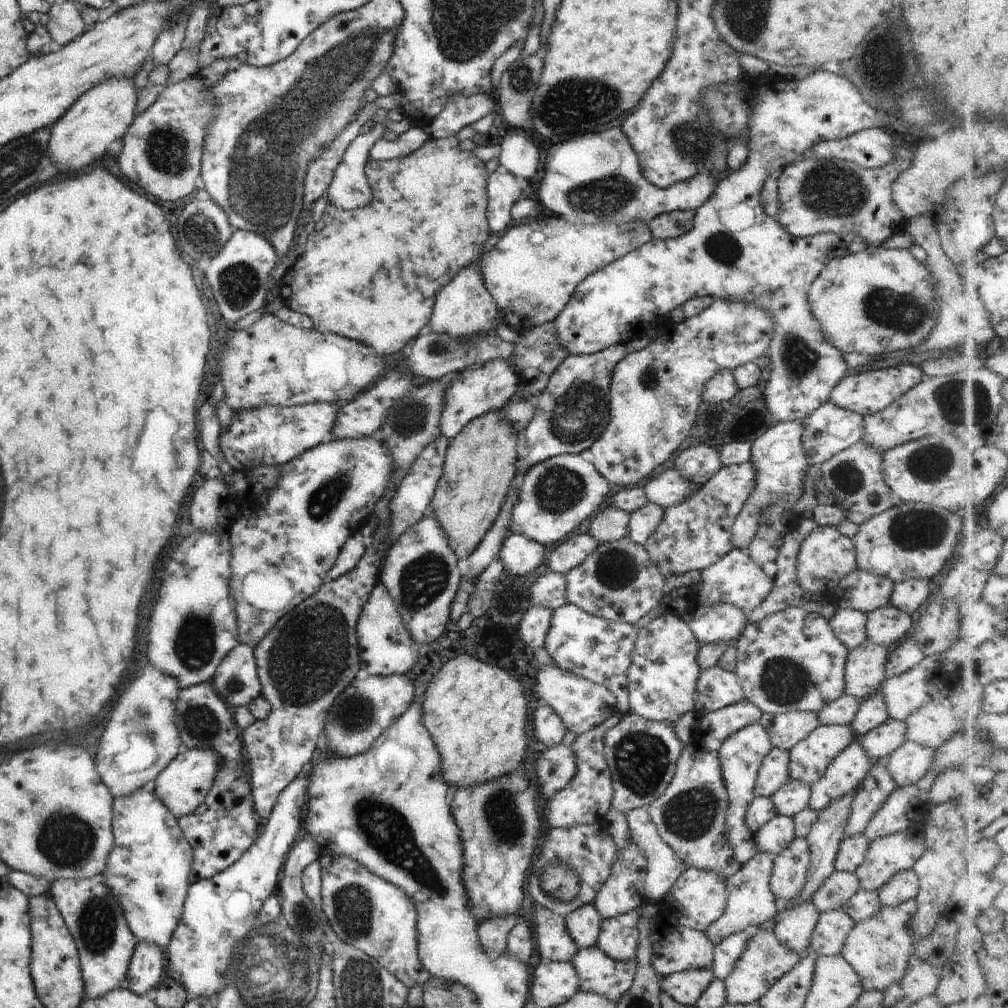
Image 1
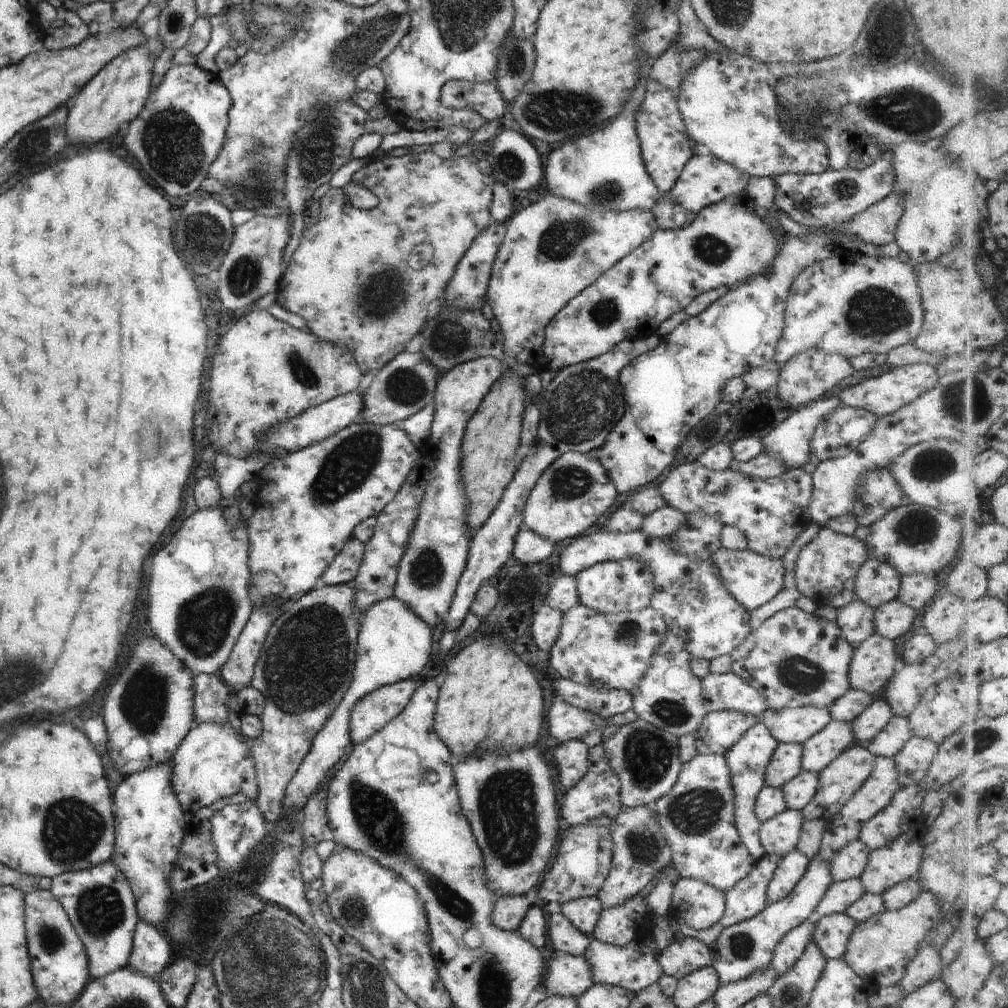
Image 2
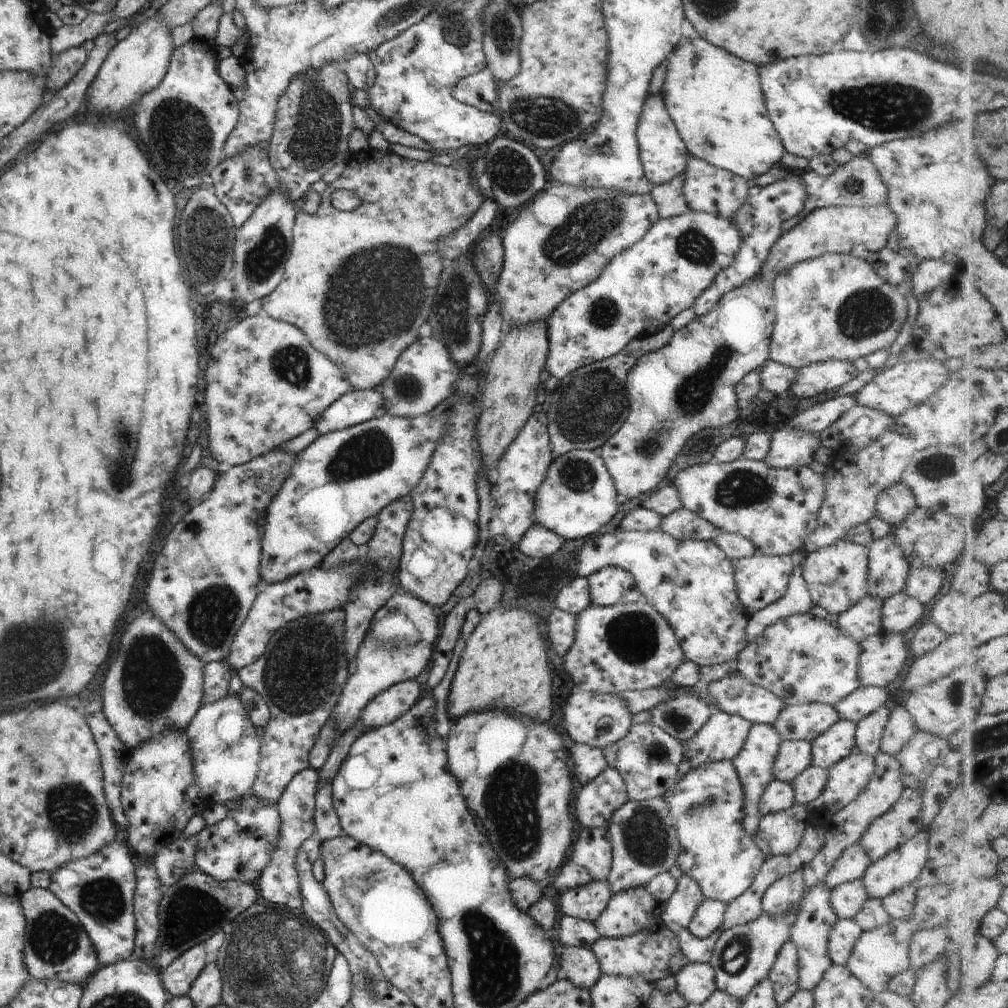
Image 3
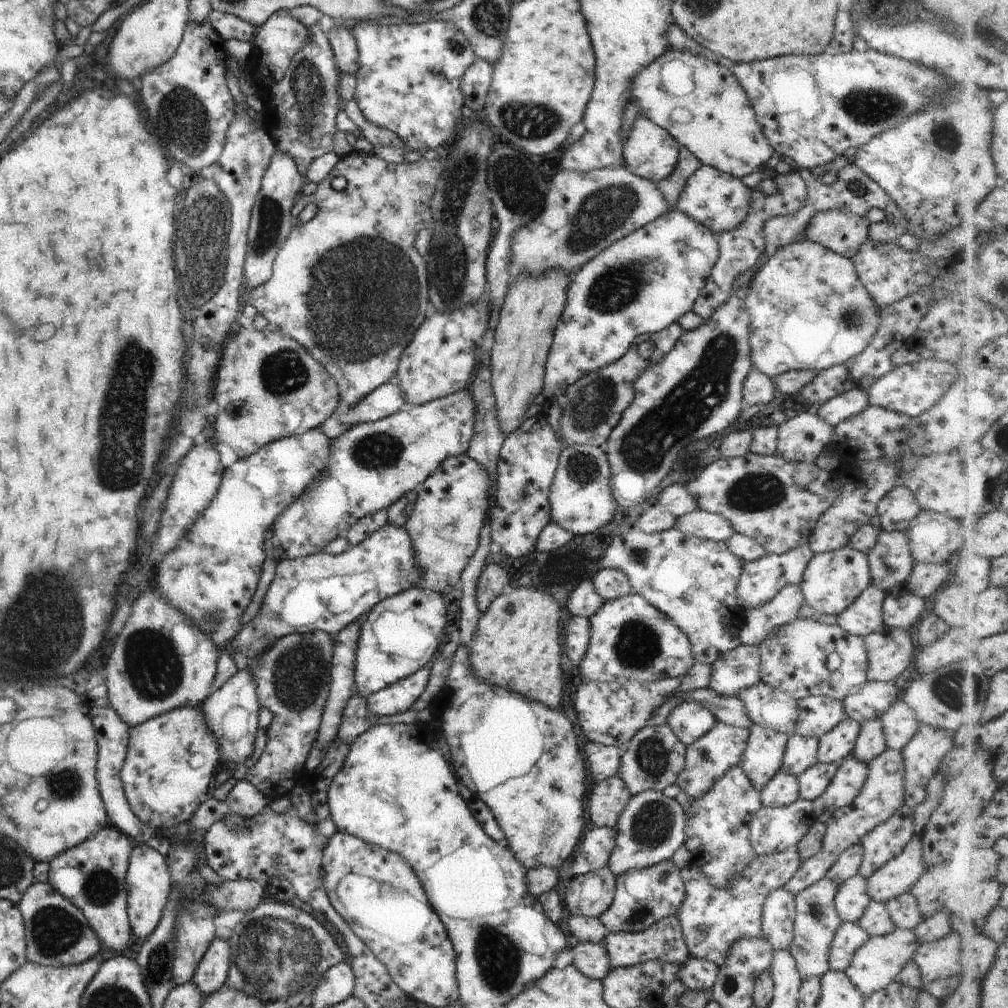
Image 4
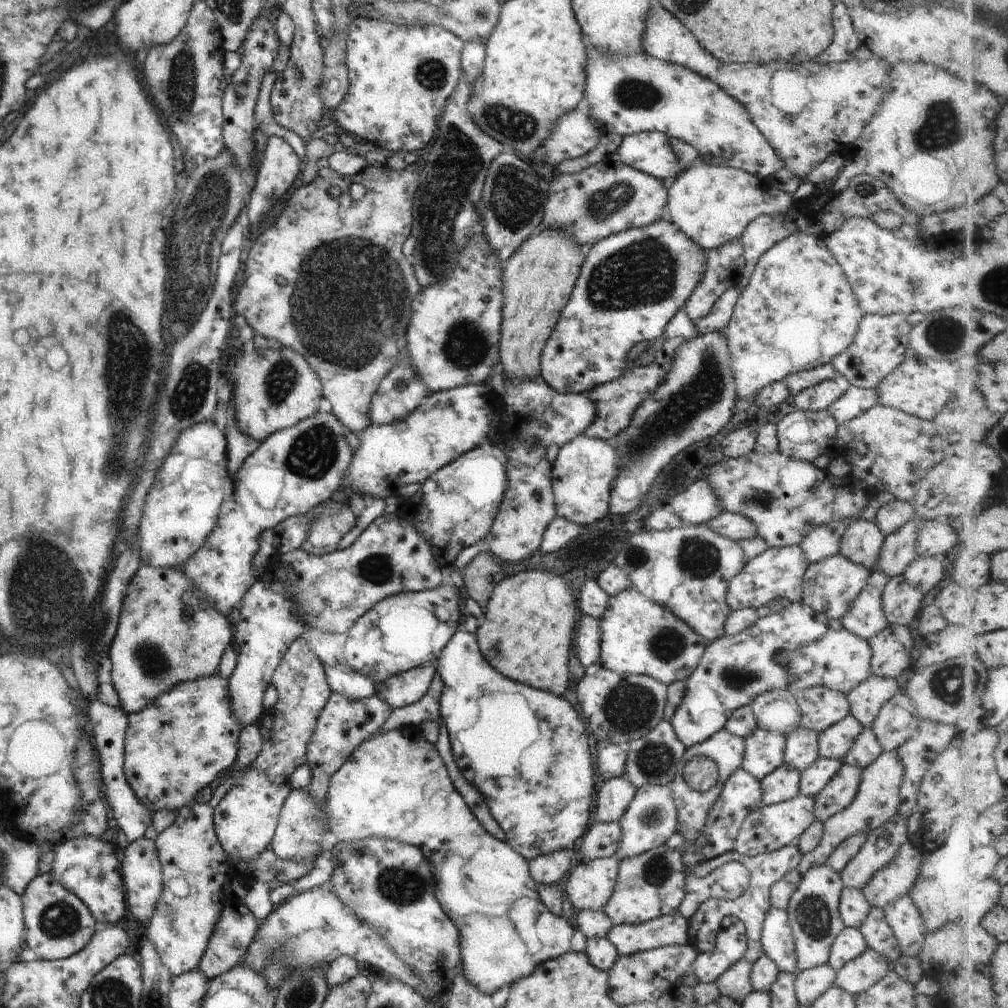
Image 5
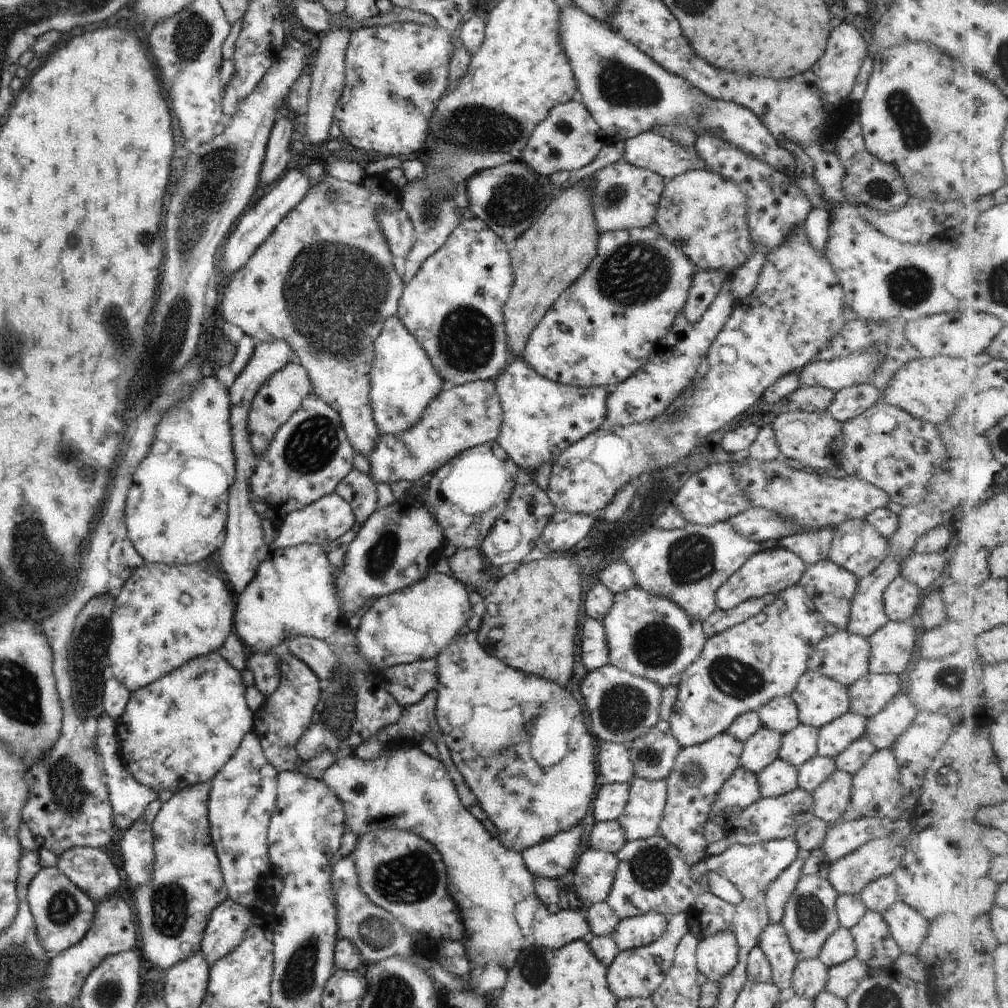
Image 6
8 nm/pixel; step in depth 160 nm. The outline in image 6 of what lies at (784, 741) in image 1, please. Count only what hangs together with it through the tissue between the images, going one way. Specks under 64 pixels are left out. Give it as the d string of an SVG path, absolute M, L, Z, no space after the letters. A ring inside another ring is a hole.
M810 669L798 679L790 696L797 704L800 724L817 729L850 711L847 687Z

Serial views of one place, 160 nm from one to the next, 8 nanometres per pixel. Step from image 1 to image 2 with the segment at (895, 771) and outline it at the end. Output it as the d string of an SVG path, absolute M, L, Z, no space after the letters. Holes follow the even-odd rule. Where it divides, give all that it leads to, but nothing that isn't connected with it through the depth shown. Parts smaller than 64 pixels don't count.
M912 736L908 739L904 748L891 758L901 787L923 784L938 747L935 742L922 737Z

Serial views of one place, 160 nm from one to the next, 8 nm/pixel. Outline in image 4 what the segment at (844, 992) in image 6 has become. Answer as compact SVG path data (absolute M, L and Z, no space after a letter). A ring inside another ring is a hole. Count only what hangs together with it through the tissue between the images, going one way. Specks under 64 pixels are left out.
M894 929L882 936L870 937L856 952L845 970L846 976L858 987L864 995L869 995L895 981L904 965L913 958L918 947L914 931L908 929Z

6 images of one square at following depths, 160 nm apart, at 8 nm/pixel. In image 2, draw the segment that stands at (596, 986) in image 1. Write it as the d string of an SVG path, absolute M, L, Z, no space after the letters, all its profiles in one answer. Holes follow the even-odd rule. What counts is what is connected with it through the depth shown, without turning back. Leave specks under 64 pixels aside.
M592 938L583 957L591 968L593 984L622 987L634 994L648 985L656 983L663 975L658 954L646 944L644 939L636 939L625 947L617 947Z

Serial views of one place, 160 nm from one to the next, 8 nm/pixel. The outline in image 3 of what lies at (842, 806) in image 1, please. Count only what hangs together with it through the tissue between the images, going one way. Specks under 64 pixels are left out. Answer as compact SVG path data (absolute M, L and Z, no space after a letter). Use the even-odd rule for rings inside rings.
M790 911L767 915L762 913L753 921L745 925L721 932L715 942L713 953L709 963L715 972L715 985L718 990L726 991L730 996L737 998L739 1003L747 997L747 994L764 979L768 979L777 954L782 945L790 938L791 928L794 926L798 912Z

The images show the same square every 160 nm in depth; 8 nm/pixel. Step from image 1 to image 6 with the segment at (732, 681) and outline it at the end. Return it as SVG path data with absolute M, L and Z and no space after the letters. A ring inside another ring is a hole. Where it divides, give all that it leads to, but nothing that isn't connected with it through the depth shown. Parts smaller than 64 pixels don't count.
M790 695L770 699L757 713L764 728L781 735L789 733L800 724L797 704Z

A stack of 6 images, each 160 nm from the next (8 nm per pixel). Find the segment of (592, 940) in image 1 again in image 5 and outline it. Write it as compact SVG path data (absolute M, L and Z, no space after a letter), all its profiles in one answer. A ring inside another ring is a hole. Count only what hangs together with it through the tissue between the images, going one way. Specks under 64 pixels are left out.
M616 857L594 858L570 872L564 891L576 910L600 910L614 893L619 861Z

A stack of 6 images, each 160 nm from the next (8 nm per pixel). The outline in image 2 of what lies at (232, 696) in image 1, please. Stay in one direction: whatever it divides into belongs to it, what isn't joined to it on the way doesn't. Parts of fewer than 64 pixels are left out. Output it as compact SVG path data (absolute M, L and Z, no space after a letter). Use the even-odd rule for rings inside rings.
M274 604L258 606L252 610L249 621L236 639L227 662L222 665L218 676L234 688L235 693L250 686L253 670L262 650L269 628L281 615L283 608Z

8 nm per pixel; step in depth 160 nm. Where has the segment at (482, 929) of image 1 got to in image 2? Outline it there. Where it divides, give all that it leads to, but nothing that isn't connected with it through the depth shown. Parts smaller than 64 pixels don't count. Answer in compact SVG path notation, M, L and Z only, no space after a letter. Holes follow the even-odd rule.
M508 895L494 901L491 921L496 928L503 931L517 931L532 905L530 895Z

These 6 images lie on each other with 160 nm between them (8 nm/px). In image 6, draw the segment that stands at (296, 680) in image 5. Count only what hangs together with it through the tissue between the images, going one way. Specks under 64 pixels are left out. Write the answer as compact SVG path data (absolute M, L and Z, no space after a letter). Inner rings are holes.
M292 653L278 657L280 682L276 692L265 699L265 705L253 716L253 733L261 742L266 760L277 770L309 774L308 766L297 755L297 742L311 723L315 706L321 697L321 681L310 667Z

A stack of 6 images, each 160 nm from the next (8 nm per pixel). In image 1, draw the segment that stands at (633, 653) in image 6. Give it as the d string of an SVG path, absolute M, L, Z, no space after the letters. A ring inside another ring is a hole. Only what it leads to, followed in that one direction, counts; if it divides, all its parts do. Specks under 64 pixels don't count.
M566 604L553 610L543 646L555 664L564 670L605 686L617 698L622 715L631 712L627 672L639 628L628 623L615 623L592 616L576 605Z

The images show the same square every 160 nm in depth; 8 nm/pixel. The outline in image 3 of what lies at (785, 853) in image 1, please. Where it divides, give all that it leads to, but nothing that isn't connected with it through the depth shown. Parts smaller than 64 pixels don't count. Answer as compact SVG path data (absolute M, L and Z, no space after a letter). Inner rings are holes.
M802 868L794 869L766 889L763 896L763 912L767 915L798 912L805 890Z

